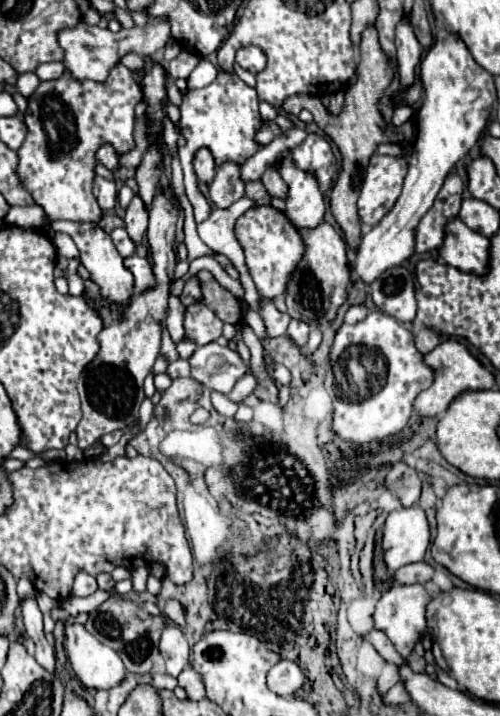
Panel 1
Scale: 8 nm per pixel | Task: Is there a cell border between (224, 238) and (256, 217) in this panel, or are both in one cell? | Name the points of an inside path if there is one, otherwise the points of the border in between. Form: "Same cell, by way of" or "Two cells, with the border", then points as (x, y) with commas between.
Two cells, with the border (257, 205), (248, 209), (236, 221), (235, 234), (244, 250), (245, 262), (259, 297)

